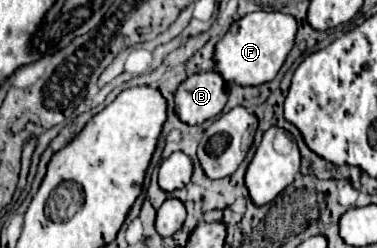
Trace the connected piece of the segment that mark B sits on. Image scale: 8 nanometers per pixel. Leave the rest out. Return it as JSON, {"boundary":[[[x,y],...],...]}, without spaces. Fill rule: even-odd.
{"boundary":[[[200,72],[176,90],[176,112],[186,124],[202,124],[222,112],[228,100],[228,86],[220,72]]]}

